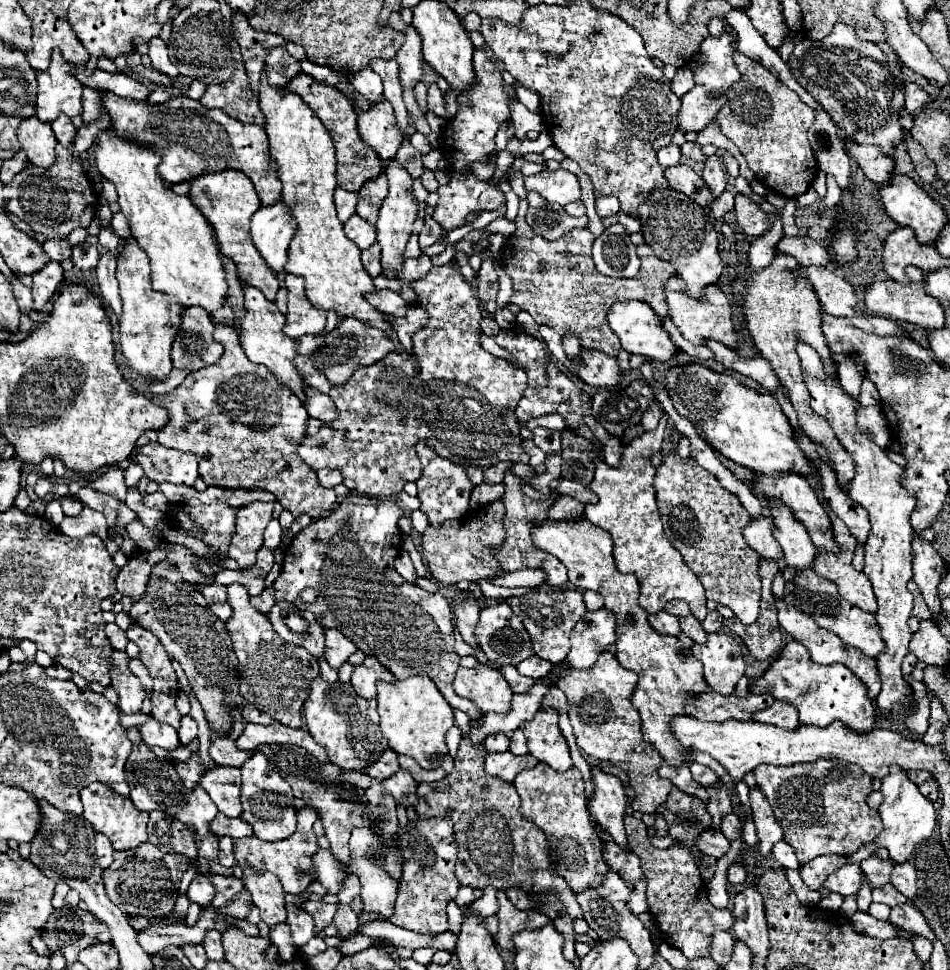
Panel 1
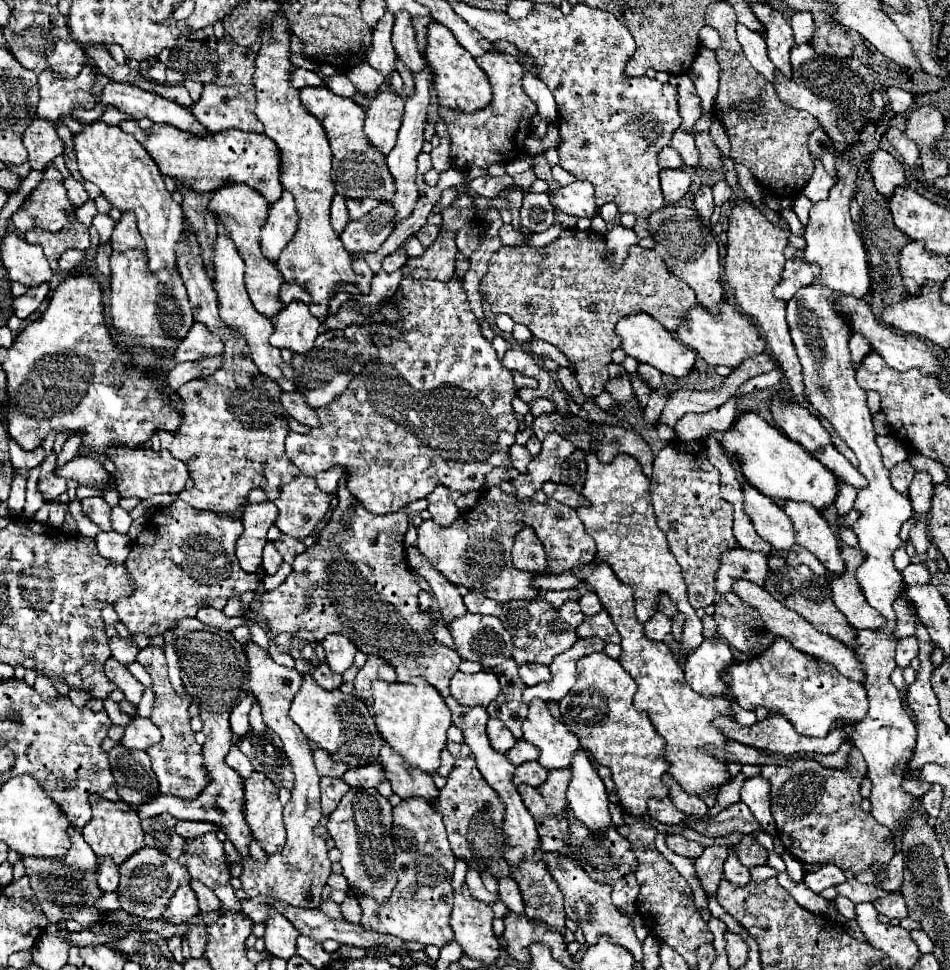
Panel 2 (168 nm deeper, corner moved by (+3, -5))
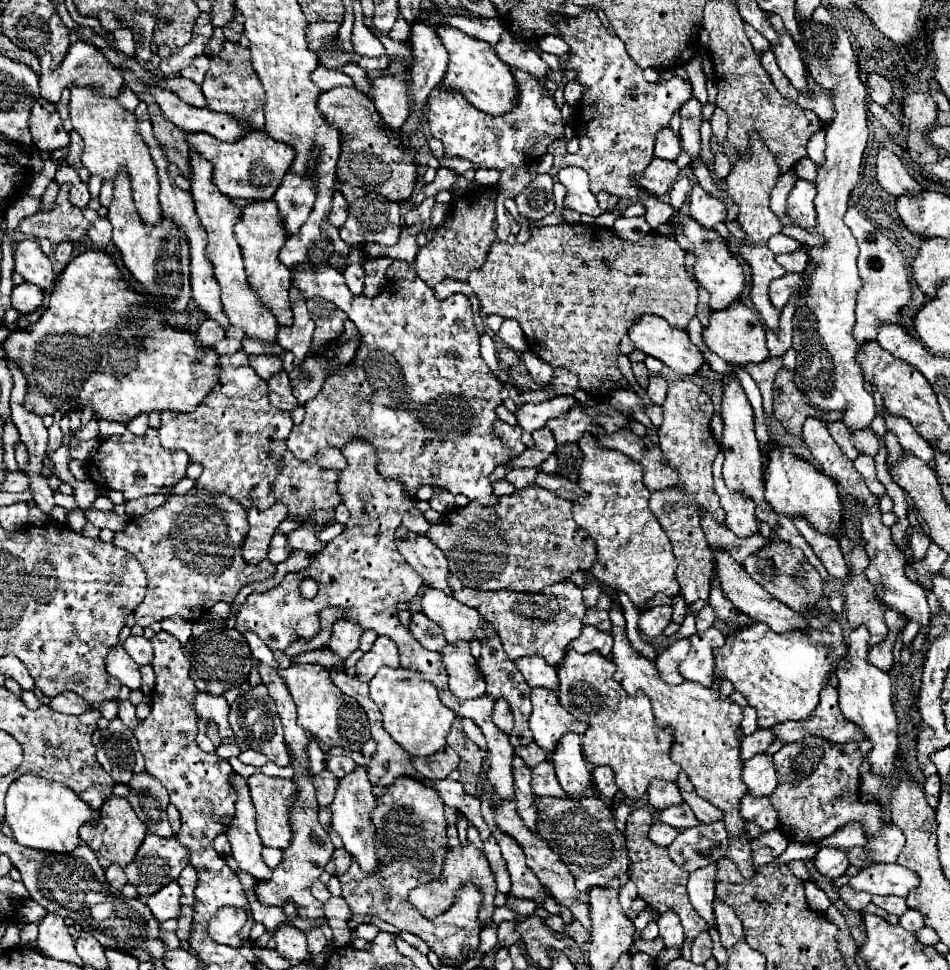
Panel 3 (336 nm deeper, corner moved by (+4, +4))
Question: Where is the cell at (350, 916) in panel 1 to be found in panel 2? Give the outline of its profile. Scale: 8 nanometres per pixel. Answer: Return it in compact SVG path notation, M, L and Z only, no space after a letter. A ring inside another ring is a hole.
M327 898L327 900L319 906L319 910L321 910L323 914L327 914L329 918L333 918L333 920L339 920L339 918L341 918L341 910L339 910L339 906L337 906L331 898Z

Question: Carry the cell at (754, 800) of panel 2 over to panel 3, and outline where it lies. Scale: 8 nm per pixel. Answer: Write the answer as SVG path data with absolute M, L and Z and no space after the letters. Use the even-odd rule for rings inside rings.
M760 753L750 761L746 761L742 769L742 781L746 783L748 793L752 797L768 797L778 785L772 757Z

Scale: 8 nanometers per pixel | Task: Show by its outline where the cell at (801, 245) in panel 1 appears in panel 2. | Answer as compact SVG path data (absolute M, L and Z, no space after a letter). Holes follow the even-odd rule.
M799 258L787 260L785 270L781 274L781 282L773 288L775 298L785 300L785 302L791 300L799 288L811 286L817 276L819 276L819 268L817 266L807 264L805 260L799 260Z

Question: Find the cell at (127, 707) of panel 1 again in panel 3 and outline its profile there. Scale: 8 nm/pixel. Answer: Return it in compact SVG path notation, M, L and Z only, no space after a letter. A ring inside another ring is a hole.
M116 645L116 647L110 649L110 653L106 657L106 669L122 685L126 685L130 689L140 689L140 671L138 671L138 665L130 659L130 655L126 655L126 651L122 649L122 645Z

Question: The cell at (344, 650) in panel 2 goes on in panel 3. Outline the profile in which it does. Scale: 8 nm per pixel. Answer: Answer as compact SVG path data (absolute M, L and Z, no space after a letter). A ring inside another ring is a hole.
M336 621L332 627L332 637L328 643L328 649L336 653L340 659L346 659L352 651L358 649L358 639L362 635L362 627L350 623L350 621Z

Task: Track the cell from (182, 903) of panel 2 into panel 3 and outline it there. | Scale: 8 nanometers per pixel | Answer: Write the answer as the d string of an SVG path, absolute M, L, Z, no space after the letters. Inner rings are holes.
M174 881L162 887L158 893L150 895L146 899L146 905L160 923L168 919L178 919L180 917L180 895L182 895L182 889L178 881Z

